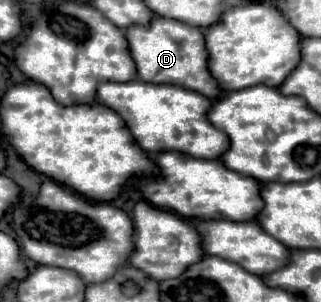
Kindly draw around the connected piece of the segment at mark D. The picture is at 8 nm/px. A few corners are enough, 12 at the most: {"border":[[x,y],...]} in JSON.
{"border":[[154,16],[126,38],[140,80],[182,86],[210,100],[200,28]]}

